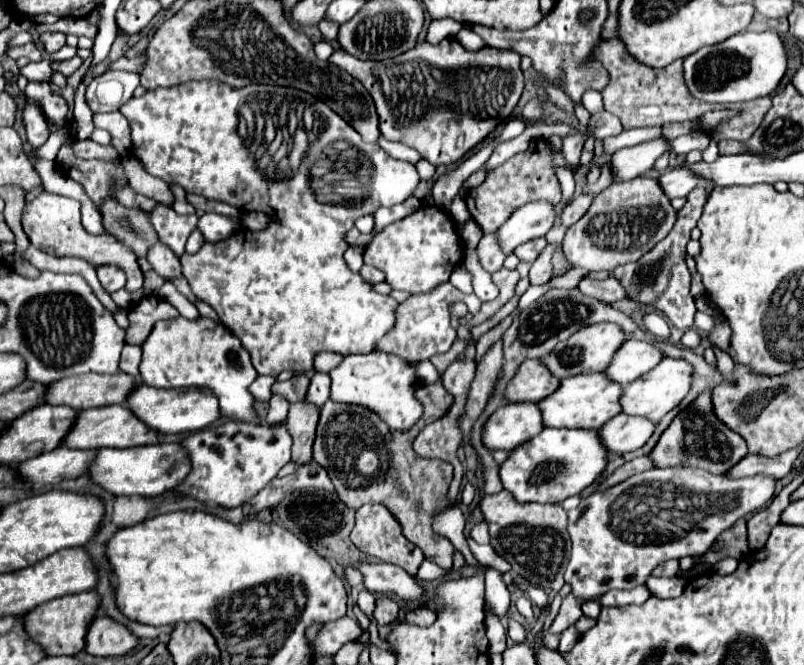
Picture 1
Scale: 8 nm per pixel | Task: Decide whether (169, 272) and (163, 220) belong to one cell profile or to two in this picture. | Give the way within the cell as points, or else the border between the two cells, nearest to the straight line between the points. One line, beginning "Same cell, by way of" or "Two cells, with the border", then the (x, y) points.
Two cells, with the border (158, 241), (161, 241), (163, 244), (165, 244), (165, 246), (168, 246), (178, 257), (180, 257)

